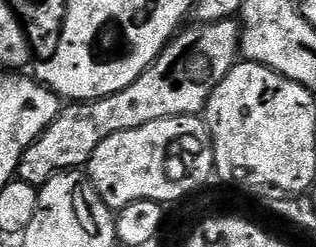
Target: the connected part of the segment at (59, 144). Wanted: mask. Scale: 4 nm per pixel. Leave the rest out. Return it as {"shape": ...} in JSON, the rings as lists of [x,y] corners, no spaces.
{"shape":[[[233,19],[193,25],[190,31],[182,30],[164,47],[161,56],[127,85],[127,89],[107,97],[73,101],[62,106],[57,120],[23,153],[16,178],[40,189],[59,171],[84,168],[97,146],[115,133],[127,133],[127,129],[139,129],[139,125],[151,125],[151,121],[167,117],[200,116],[215,85],[219,85],[238,62],[240,46],[241,28]]]}

